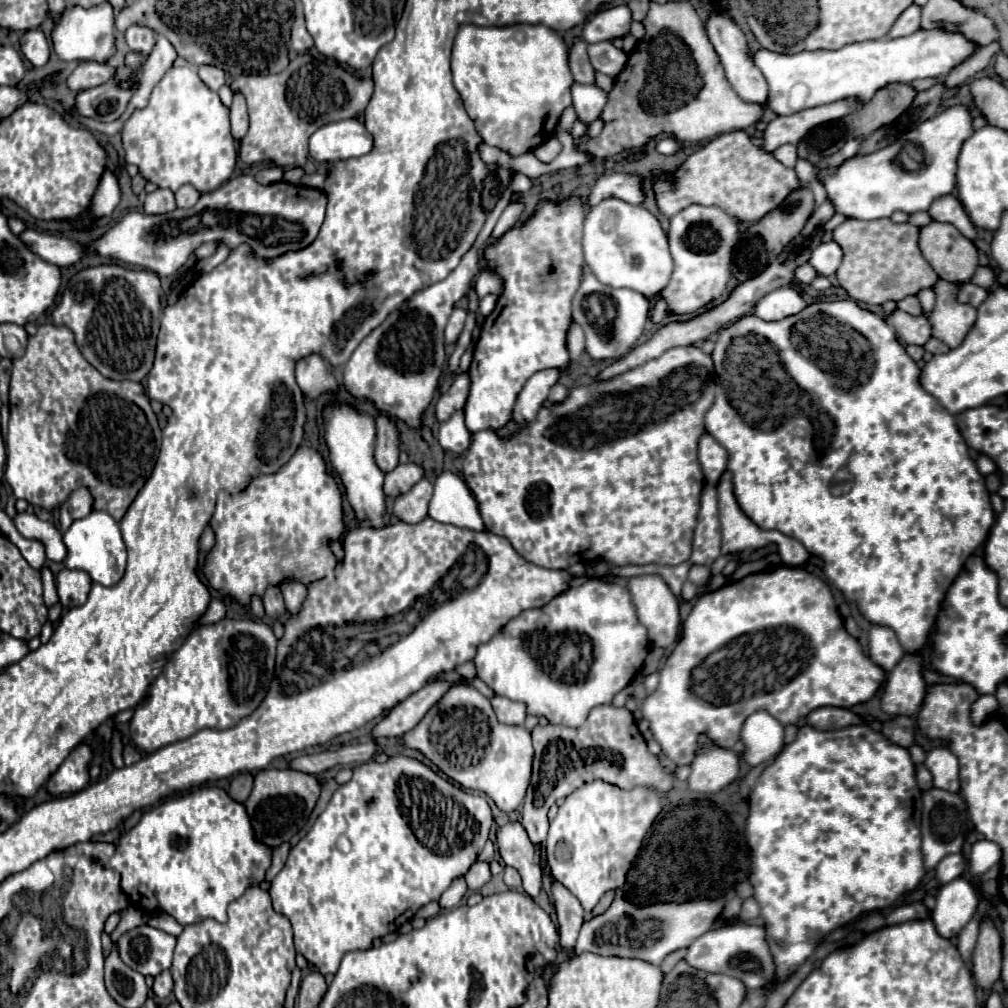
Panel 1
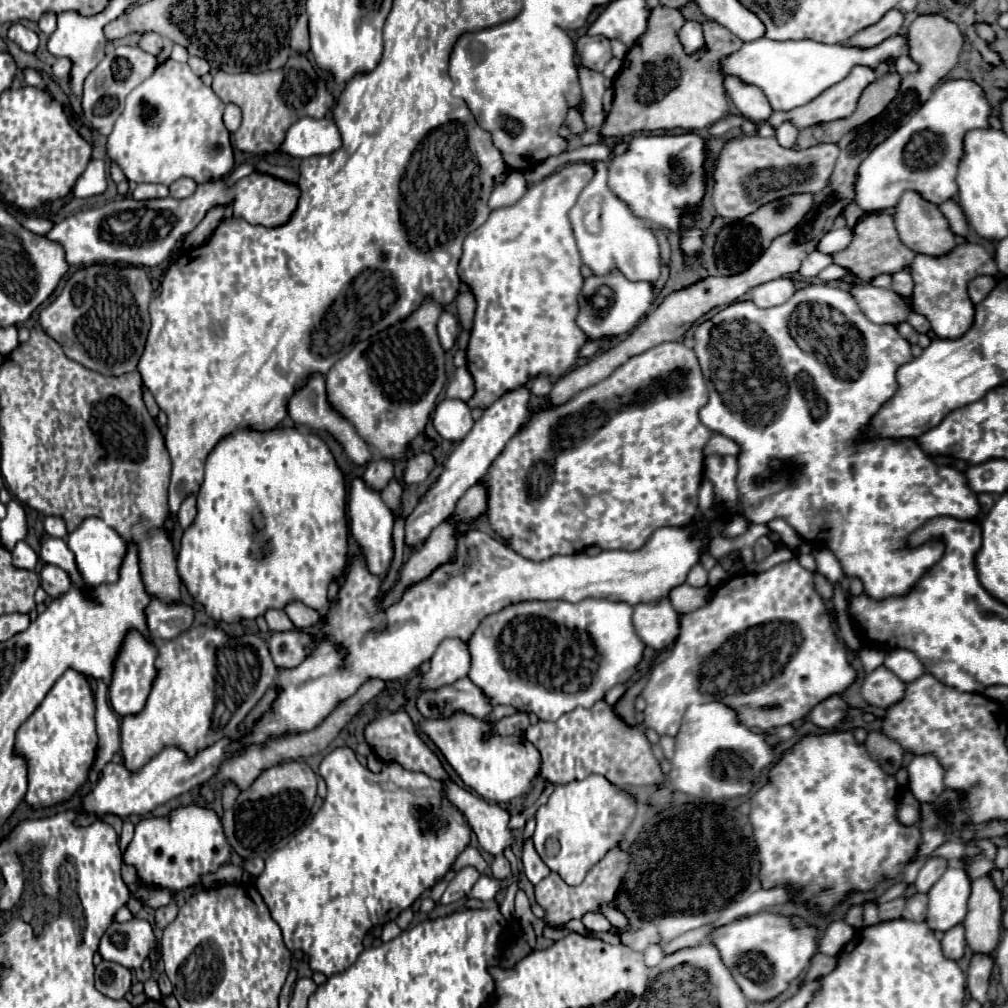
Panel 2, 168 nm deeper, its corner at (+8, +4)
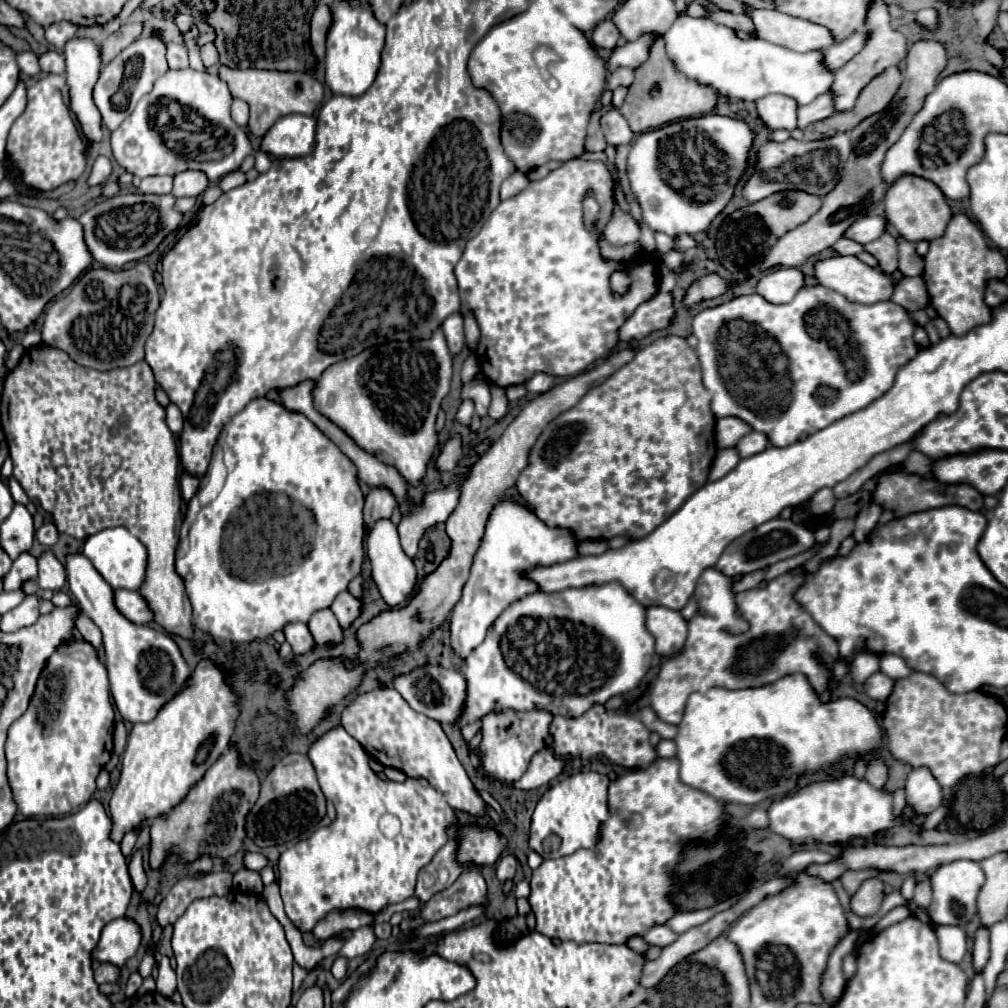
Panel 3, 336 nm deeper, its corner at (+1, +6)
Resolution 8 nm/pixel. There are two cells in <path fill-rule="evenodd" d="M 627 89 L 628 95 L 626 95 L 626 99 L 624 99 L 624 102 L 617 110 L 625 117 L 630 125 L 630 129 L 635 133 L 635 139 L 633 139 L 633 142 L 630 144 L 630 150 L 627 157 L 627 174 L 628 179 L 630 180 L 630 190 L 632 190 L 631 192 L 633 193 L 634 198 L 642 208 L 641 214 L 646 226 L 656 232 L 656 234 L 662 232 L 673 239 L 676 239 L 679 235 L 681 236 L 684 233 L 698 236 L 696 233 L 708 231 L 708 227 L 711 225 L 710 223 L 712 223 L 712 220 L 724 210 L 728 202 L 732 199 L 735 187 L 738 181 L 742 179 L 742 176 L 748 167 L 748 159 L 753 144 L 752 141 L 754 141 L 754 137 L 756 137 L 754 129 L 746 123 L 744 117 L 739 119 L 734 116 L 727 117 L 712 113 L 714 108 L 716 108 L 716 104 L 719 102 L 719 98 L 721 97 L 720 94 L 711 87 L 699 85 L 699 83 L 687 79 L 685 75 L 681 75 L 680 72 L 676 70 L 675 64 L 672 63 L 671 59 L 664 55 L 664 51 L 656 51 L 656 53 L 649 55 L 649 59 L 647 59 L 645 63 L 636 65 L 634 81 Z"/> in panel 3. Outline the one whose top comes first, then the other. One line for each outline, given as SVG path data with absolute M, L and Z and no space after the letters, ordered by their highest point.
M664 51L649 55L645 63L636 65L635 78L628 86L628 95L617 110L625 117L635 136L663 127L667 123L711 114L721 97L711 87L699 85L681 75Z
M714 113L679 119L635 136L627 157L627 174L630 190L642 208L646 226L656 234L662 232L673 239L684 233L698 236L696 233L708 231L712 220L732 199L735 187L748 167L754 137L754 129L744 117L739 119Z

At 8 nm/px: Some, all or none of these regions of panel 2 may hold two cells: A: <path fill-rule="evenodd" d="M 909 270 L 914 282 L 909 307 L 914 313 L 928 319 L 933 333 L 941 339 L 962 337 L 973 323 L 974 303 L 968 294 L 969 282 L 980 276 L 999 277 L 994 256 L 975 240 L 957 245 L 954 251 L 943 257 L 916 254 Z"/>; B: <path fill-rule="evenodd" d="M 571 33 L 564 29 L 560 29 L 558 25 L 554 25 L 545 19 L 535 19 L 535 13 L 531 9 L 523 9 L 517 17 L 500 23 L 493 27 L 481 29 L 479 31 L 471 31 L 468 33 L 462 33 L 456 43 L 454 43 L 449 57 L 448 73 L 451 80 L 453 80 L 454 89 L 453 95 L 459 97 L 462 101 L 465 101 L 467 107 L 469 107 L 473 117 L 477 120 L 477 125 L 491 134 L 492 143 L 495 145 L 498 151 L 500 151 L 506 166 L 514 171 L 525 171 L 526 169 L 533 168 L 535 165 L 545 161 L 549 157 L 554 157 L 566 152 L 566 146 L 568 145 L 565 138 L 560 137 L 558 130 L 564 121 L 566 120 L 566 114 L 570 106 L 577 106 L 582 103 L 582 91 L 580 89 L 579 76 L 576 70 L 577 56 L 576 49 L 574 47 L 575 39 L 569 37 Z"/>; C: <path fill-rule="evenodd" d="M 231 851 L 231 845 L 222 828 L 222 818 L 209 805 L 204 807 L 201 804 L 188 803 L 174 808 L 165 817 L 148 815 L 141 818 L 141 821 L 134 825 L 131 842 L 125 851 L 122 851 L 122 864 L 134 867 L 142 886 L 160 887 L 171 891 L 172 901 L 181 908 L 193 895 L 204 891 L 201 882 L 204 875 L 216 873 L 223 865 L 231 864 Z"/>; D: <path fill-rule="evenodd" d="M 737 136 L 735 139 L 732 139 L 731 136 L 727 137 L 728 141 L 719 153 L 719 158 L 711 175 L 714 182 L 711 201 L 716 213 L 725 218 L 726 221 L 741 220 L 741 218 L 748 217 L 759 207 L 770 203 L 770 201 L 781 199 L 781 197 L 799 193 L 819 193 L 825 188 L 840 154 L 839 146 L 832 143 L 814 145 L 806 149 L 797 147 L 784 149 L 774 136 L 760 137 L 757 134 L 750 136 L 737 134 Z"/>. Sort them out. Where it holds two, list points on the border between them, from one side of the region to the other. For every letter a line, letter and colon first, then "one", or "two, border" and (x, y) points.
A: one
B: one
C: one
D: one

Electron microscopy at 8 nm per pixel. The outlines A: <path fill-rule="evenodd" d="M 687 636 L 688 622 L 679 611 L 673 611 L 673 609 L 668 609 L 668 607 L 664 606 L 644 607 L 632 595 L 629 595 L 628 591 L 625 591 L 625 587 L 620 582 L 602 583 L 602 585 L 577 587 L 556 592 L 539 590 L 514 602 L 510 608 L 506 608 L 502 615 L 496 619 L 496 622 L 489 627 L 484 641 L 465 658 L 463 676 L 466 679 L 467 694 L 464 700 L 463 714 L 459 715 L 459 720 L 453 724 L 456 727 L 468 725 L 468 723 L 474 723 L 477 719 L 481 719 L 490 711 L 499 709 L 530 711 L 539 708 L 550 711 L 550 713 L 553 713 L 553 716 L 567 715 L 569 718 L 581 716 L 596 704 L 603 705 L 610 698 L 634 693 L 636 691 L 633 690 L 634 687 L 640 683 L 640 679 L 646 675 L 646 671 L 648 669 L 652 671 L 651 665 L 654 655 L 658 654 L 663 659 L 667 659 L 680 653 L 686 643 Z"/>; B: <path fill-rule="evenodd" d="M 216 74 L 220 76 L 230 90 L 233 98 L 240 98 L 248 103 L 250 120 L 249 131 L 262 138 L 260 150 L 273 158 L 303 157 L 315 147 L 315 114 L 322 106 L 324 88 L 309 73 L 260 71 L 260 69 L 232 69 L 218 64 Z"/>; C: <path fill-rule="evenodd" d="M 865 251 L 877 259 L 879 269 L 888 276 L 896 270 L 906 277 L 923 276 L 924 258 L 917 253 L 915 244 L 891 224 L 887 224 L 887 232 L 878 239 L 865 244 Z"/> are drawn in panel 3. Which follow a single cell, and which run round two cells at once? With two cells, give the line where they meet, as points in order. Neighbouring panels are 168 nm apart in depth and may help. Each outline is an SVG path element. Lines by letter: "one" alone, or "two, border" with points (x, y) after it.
A: two, border (647, 607), (644, 622), (645, 627), (654, 640), (655, 653)
B: two, border (314, 116), (298, 113), (286, 114), (280, 117), (262, 138)
C: two, border (886, 232), (897, 243), (898, 269)

